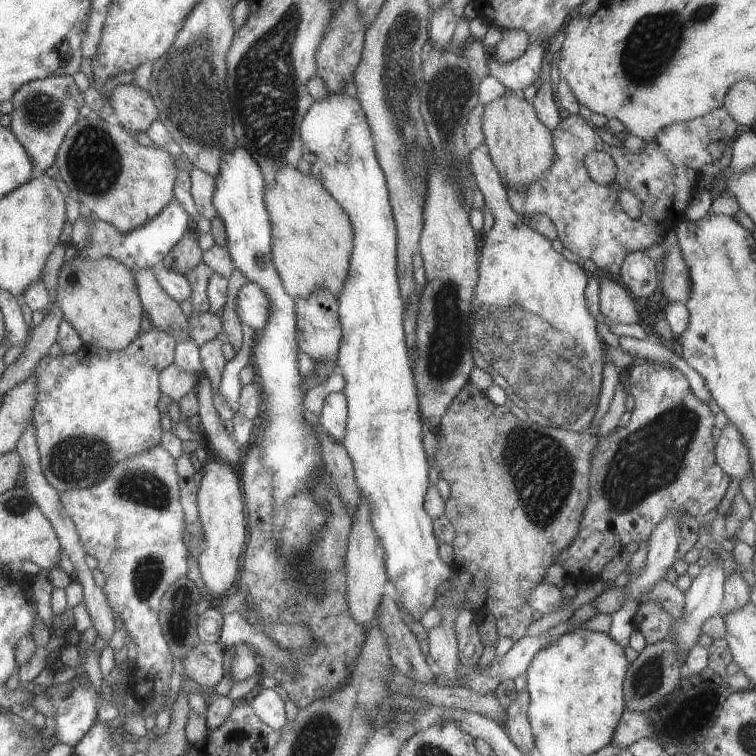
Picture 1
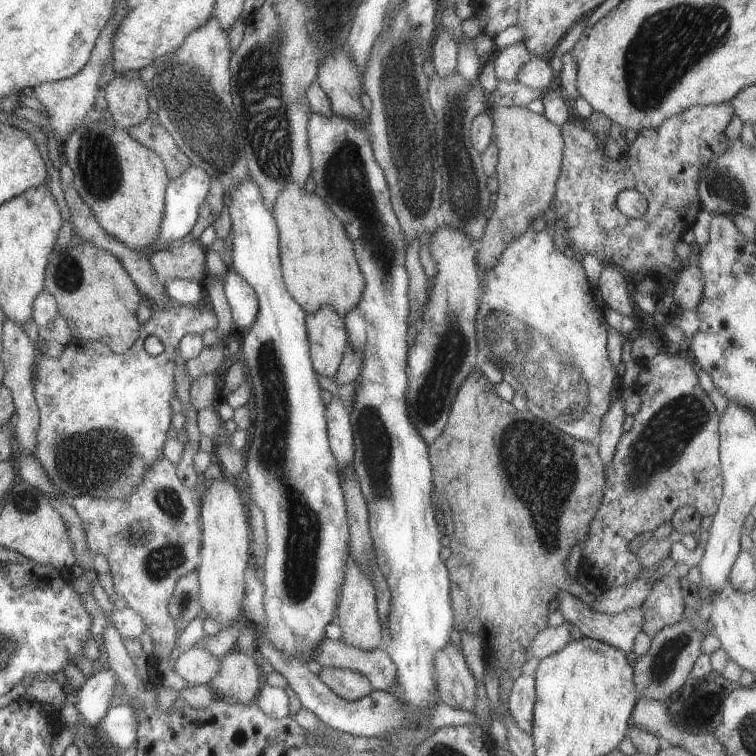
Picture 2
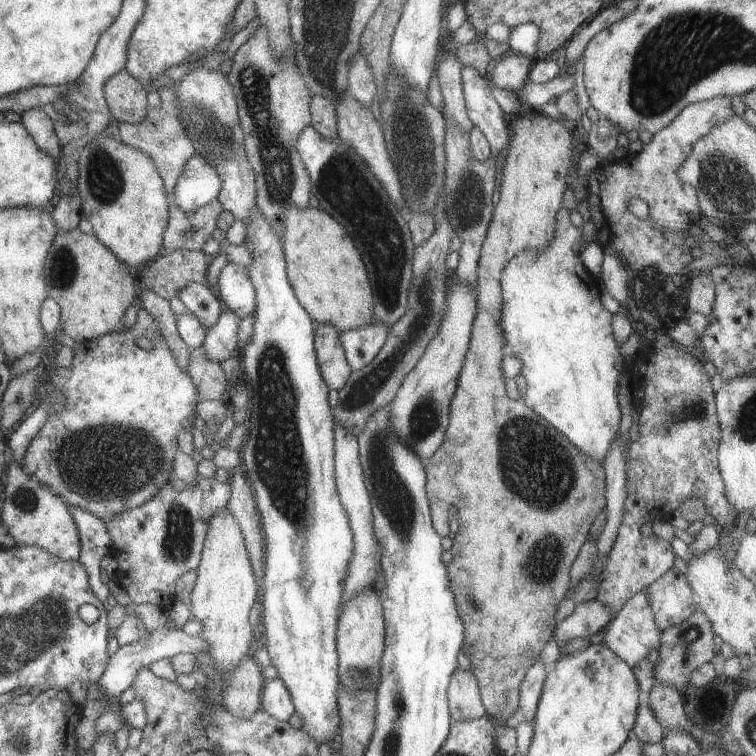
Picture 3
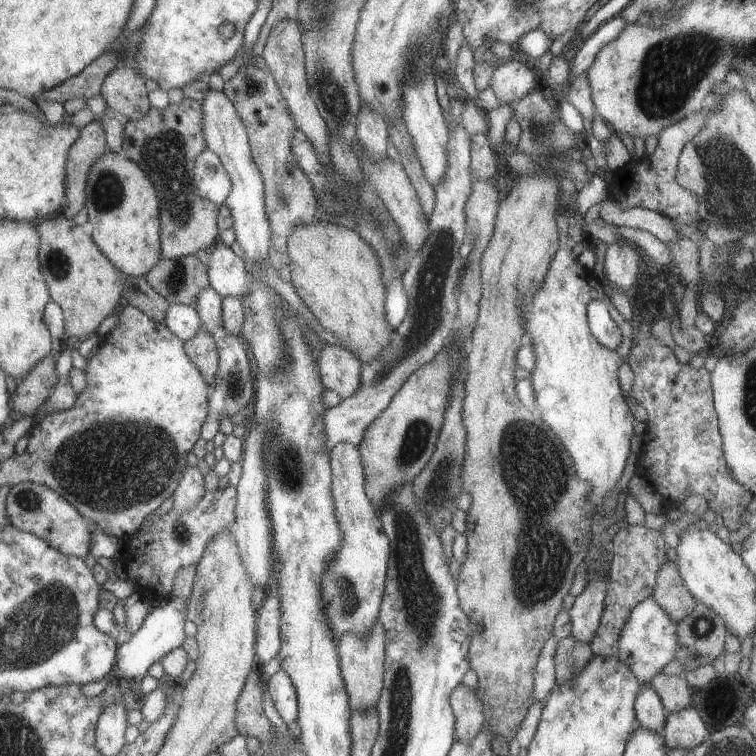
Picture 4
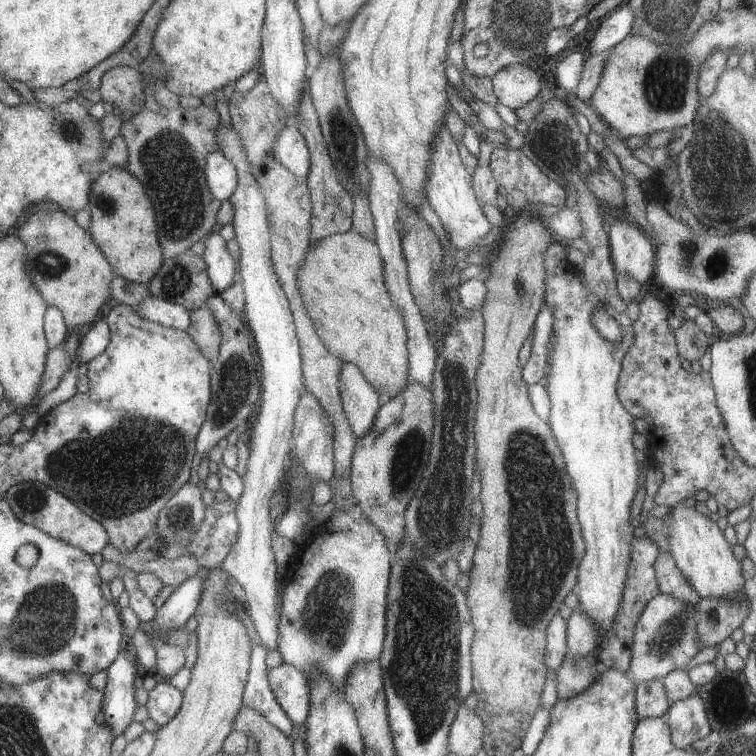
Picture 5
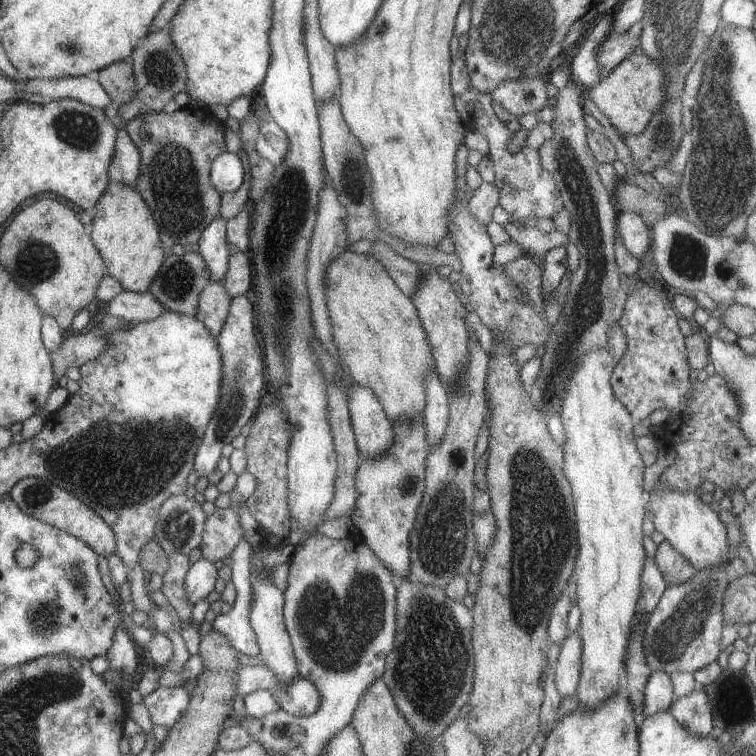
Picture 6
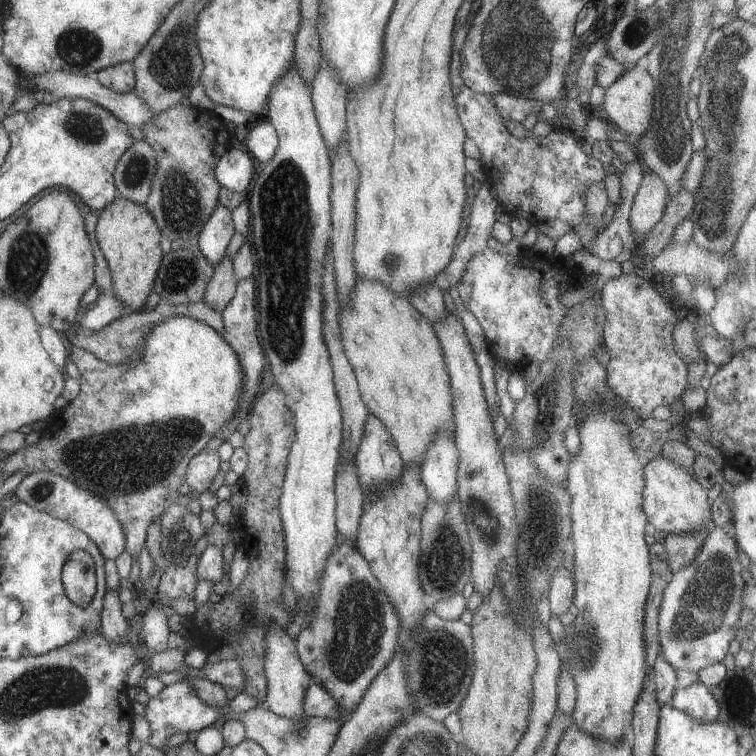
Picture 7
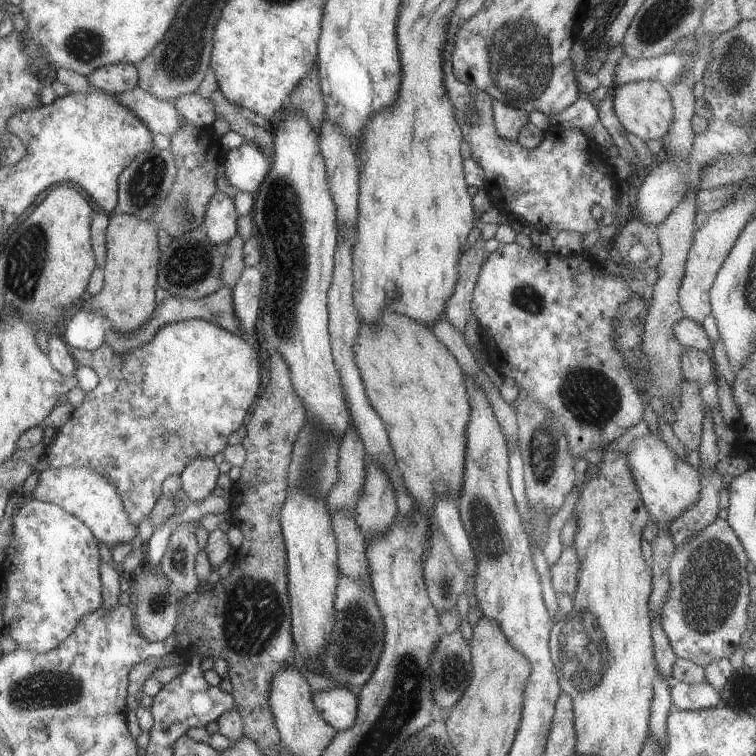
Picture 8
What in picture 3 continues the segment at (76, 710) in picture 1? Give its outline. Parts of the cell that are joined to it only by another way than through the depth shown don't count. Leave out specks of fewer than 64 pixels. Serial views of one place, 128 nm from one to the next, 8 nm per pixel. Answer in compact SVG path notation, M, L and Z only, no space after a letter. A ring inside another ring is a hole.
M165 626L163 629L148 633L148 635L142 641L137 641L131 645L119 647L108 658L106 669L98 676L98 679L96 680L97 686L99 686L99 694L101 694L100 700L106 701L109 704L114 703L119 694L130 686L131 681L135 678L137 669L146 667L154 660L159 660L162 658L170 659L177 653L198 655L199 653L207 653L209 649L210 646L203 640L203 638L201 638L201 636L195 638L184 633L182 629L167 630Z

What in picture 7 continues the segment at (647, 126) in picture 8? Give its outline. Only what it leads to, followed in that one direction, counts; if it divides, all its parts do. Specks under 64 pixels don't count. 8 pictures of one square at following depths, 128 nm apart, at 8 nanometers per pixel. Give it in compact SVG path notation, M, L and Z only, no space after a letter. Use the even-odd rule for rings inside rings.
M644 62L629 66L603 94L603 112L607 114L609 122L620 132L638 139L647 132L653 118L654 83L647 73Z

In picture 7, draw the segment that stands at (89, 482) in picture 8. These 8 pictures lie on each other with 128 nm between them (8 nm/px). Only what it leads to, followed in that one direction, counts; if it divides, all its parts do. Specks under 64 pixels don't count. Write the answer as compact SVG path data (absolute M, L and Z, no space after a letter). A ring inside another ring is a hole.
M41 471L28 473L11 491L10 497L78 528L95 543L104 559L114 560L124 550L123 529L117 522L114 512L111 512L106 502L87 489L75 486L75 483L70 480L53 473L42 473Z

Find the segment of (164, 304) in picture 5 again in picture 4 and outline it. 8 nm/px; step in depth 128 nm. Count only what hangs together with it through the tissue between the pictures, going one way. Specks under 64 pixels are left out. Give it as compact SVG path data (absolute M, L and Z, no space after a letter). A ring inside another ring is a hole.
M183 303L167 305L163 324L182 341L194 338L202 322L197 311Z

